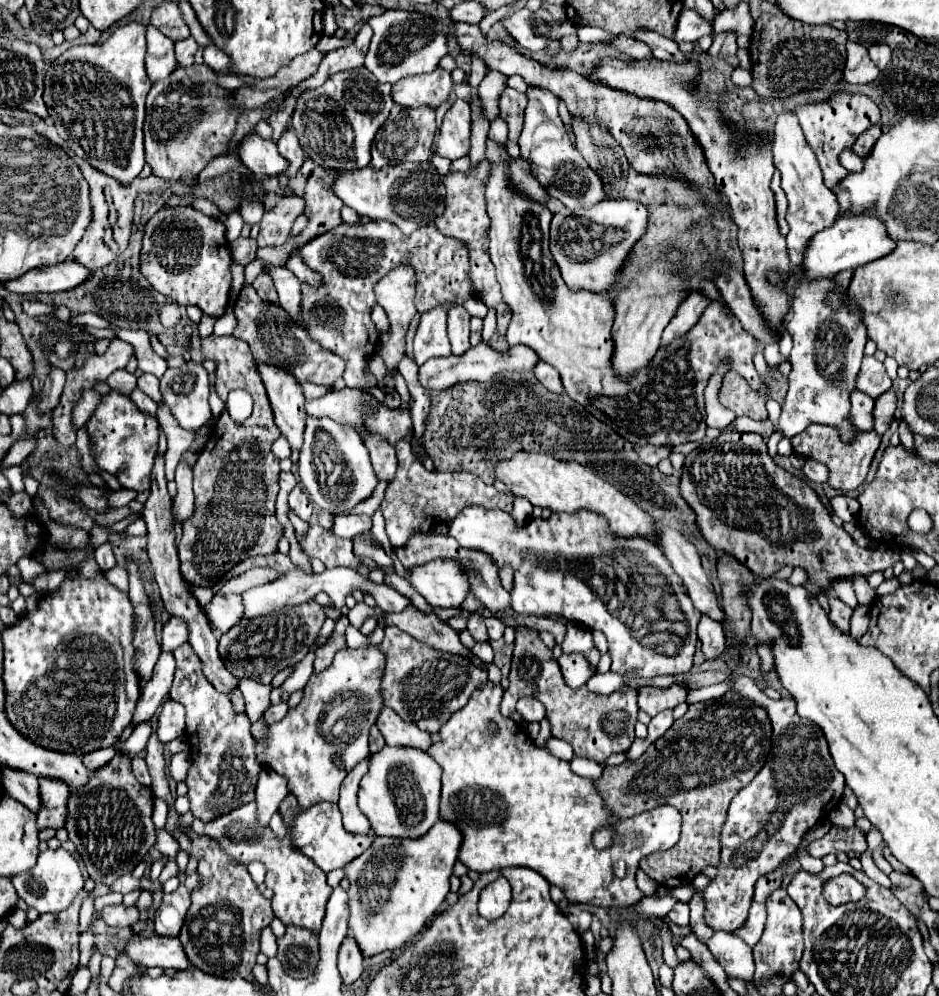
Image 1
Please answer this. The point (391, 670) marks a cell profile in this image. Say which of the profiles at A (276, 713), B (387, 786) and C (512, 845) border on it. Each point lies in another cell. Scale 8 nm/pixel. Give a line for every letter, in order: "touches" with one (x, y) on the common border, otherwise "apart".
A: apart
B: apart
C: touches (463, 707)

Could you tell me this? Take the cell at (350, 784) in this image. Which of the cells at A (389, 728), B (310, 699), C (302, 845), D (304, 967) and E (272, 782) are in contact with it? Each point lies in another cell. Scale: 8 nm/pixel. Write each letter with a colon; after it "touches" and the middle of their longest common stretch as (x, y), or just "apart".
A: apart
B: touches (345, 777)
C: touches (348, 830)
D: apart
E: apart

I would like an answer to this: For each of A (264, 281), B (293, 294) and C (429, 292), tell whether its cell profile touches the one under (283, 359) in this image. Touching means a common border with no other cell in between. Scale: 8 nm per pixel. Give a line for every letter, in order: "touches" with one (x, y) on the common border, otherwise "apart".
A: touches (260, 296)
B: touches (288, 313)
C: touches (324, 348)

